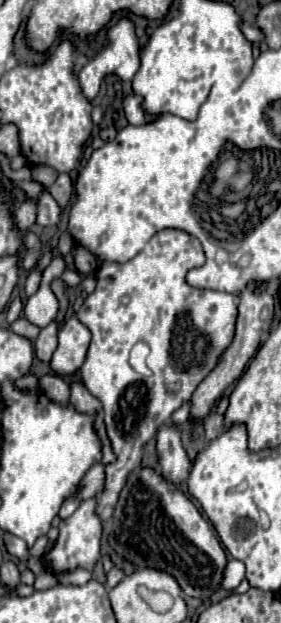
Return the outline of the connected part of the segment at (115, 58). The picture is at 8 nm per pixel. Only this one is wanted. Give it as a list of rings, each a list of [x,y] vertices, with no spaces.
[[[120,18],[106,32],[106,44],[96,52],[96,56],[82,68],[80,86],[88,98],[98,94],[102,78],[116,74],[122,82],[130,82],[140,68],[138,36],[134,32],[134,22],[130,18]]]

